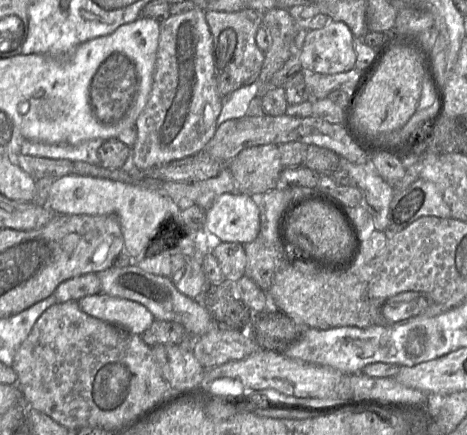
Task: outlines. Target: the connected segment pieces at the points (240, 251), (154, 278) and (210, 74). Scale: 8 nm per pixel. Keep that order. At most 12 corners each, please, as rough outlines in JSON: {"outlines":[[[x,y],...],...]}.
{"outlines":[[[214,242],[225,280],[237,282],[245,275],[244,245]],[[136,265],[99,272],[101,293],[140,303],[199,338],[218,326],[202,303]],[[205,11],[160,23],[133,166],[202,151],[222,97]]]}

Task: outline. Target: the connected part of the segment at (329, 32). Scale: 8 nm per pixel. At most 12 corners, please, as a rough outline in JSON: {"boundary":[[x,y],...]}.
{"boundary":[[335,20],[308,31],[302,69],[337,74],[354,69],[354,38]]}

